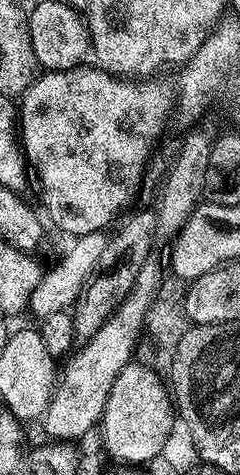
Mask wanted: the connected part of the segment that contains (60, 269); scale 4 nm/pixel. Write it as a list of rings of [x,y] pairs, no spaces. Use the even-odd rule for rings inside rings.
[[[94,231],[85,235],[65,234],[58,232],[55,243],[59,249],[59,262],[55,267],[40,276],[38,285],[30,295],[28,312],[34,314],[39,321],[45,320],[55,313],[70,310],[82,295],[83,288],[92,276],[98,274],[103,260],[106,259],[110,236],[102,231]]]

